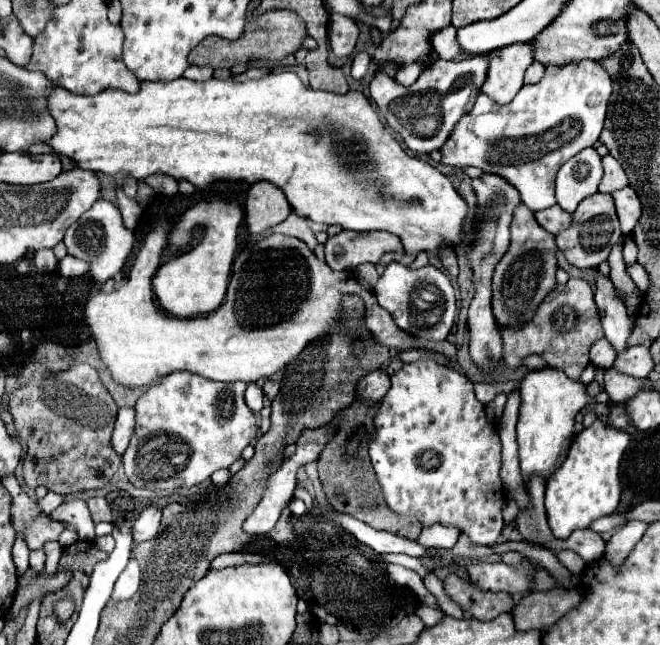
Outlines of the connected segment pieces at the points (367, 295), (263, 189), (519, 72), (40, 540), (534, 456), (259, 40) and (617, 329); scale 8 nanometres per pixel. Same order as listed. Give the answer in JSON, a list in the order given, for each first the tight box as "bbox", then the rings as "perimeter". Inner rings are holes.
[{"bbox":[85,223,425,387],"perimeter":[[[159,223],[145,237],[143,247],[139,249],[135,263],[131,267],[131,277],[121,289],[113,293],[95,293],[85,303],[85,321],[97,343],[99,357],[105,363],[105,367],[111,371],[113,381],[123,387],[145,387],[169,375],[171,371],[193,371],[197,375],[205,375],[207,379],[217,379],[223,383],[231,383],[231,381],[251,383],[257,379],[269,379],[273,373],[283,371],[287,363],[297,359],[297,355],[307,345],[315,343],[317,339],[321,341],[333,327],[339,325],[341,297],[347,293],[355,293],[365,301],[365,327],[377,345],[385,345],[397,351],[409,351],[409,349],[425,351],[425,347],[419,345],[419,341],[411,333],[401,331],[393,323],[391,315],[383,307],[379,307],[375,293],[363,287],[357,281],[355,273],[333,271],[305,243],[287,235],[269,235],[261,239],[261,243],[257,243],[257,249],[259,249],[257,253],[245,251],[235,259],[225,303],[217,311],[209,315],[199,315],[193,319],[171,317],[157,307],[153,299],[153,287],[151,287],[155,269],[161,263],[161,251],[167,247],[169,227],[171,223]]]},{"bbox":[245,183,289,237],"perimeter":[[[255,183],[249,187],[245,201],[245,225],[253,237],[279,225],[289,213],[289,201],[271,183]]]},{"bbox":[481,43,535,103],"perimeter":[[[511,43],[489,53],[487,79],[481,87],[497,103],[509,103],[523,87],[525,69],[535,61],[533,43]]]},{"bbox":[1,475,65,549],"perimeter":[[[5,475],[1,481],[13,499],[11,519],[13,519],[15,531],[25,535],[29,549],[41,549],[45,545],[45,541],[57,541],[57,537],[61,535],[65,525],[51,521],[47,515],[39,513],[37,503],[23,491],[23,487],[15,475]]]},{"bbox":[517,367,607,481],"perimeter":[[[545,367],[541,371],[527,371],[521,387],[521,407],[519,407],[519,421],[517,421],[517,441],[519,441],[519,463],[523,481],[537,473],[545,479],[563,463],[569,443],[573,439],[573,425],[575,415],[591,405],[591,403],[607,403],[607,393],[599,393],[595,397],[587,395],[587,385],[579,379],[569,379],[561,369]]]},{"bbox":[189,9,307,67],"perimeter":[[[277,9],[277,11],[267,11],[265,15],[259,15],[259,19],[249,19],[245,33],[241,39],[237,41],[225,41],[225,39],[217,39],[213,41],[209,47],[205,47],[205,41],[193,49],[189,53],[189,63],[197,63],[197,65],[211,65],[211,67],[233,67],[237,63],[243,61],[257,61],[257,59],[265,59],[265,61],[275,61],[275,59],[283,59],[289,53],[295,53],[301,43],[303,37],[307,35],[301,19],[297,19],[297,15],[293,15],[293,11],[287,9]]]},{"bbox":[595,273,633,353],"perimeter":[[[597,273],[597,291],[595,291],[595,301],[601,311],[601,323],[605,329],[605,339],[613,345],[617,353],[623,353],[629,345],[627,339],[631,335],[633,323],[627,315],[627,309],[623,301],[615,297],[615,287],[611,279],[603,277]]]}]

